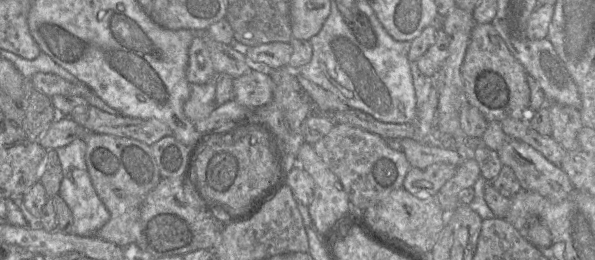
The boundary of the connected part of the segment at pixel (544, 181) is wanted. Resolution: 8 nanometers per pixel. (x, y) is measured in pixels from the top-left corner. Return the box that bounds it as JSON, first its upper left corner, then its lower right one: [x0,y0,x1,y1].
[497,135,575,202]

